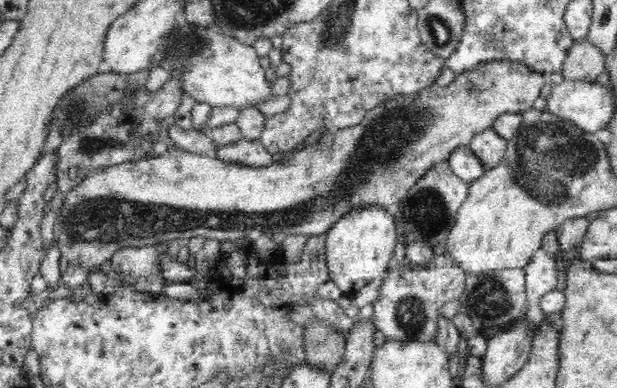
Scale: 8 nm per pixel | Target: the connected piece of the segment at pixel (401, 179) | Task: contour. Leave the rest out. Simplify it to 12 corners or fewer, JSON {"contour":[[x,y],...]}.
{"contour":[[492,60],[273,166],[186,149],[102,166],[54,222],[124,249],[327,234],[398,204],[546,77]]}

